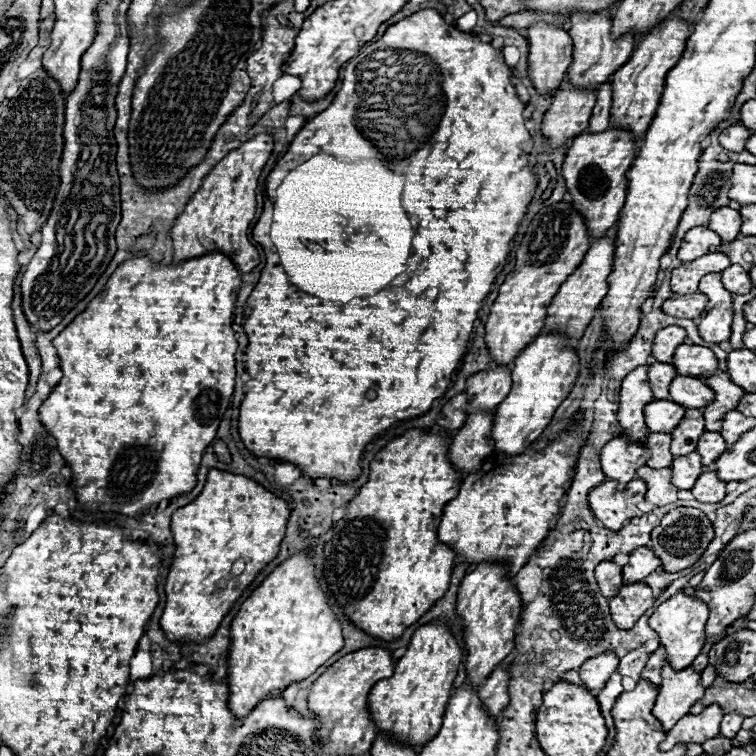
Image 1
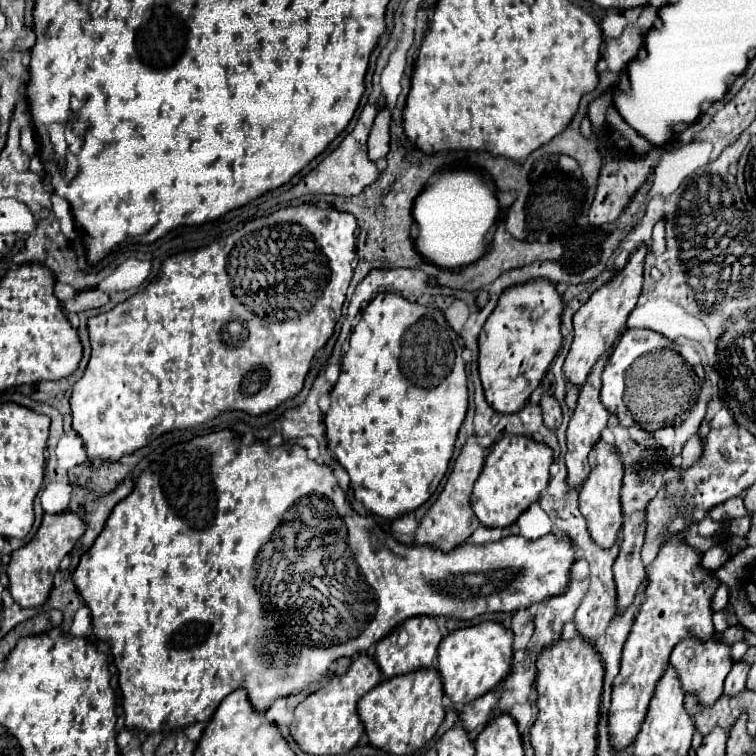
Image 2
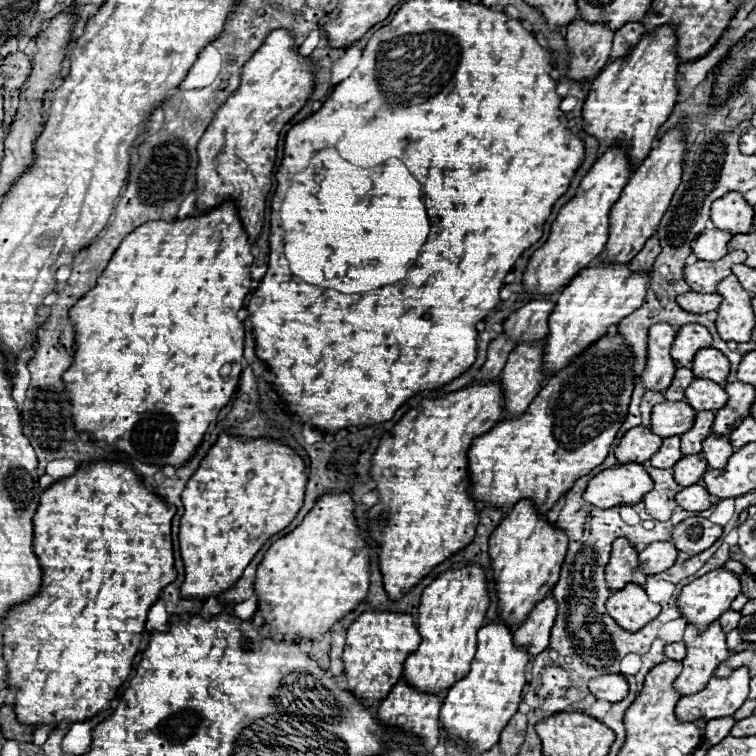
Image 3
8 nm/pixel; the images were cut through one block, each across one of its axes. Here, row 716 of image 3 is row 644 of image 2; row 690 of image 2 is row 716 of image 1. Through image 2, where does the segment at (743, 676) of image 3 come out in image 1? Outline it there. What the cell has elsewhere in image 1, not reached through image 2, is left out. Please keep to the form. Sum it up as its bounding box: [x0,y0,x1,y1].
[660,706,720,752]

